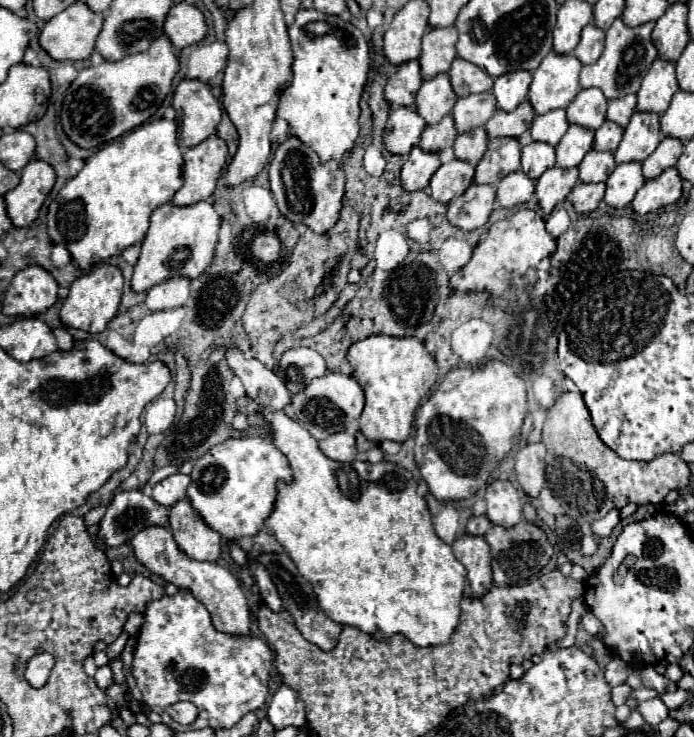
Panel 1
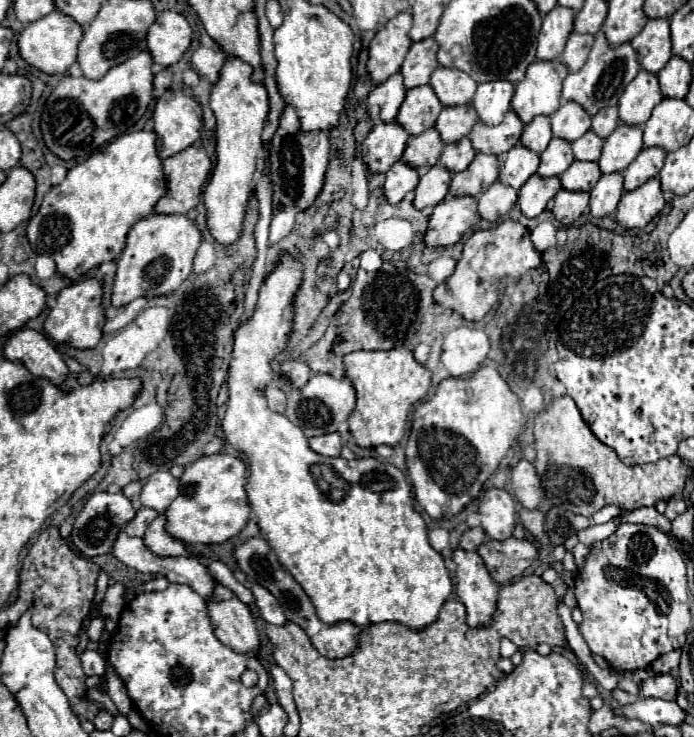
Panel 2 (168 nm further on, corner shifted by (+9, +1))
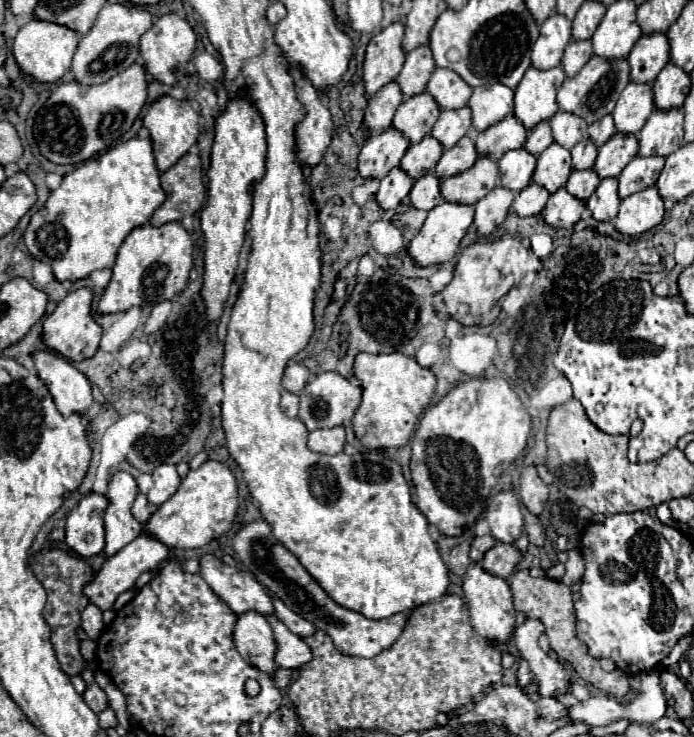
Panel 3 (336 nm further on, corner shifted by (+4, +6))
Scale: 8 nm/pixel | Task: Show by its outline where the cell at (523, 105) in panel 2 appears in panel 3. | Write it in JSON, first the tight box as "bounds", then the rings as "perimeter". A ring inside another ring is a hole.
{"bounds":[514,66,566,130],"perimeter":[[[560,66],[544,70],[544,72],[540,72],[536,68],[526,70],[522,82],[516,88],[516,96],[514,96],[514,116],[522,122],[522,126],[526,130],[534,128],[542,120],[550,120],[558,112],[558,104],[556,104],[554,94],[558,92],[558,86],[562,86],[564,78],[566,78],[566,74],[564,74],[564,70]]]}

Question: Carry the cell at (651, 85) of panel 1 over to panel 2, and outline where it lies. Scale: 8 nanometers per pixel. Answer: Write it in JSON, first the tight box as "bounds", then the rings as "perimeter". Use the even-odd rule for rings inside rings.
{"bounds":[619,69,663,125],"perimeter":[[[641,69],[639,75],[625,87],[619,99],[619,119],[627,125],[643,125],[661,99],[663,95],[657,75]]]}

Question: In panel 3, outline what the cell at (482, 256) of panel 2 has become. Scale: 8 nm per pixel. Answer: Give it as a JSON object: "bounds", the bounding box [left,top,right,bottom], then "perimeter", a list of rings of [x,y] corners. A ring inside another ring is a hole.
{"bounds":[434,236,542,326],"perimeter":[[[502,236],[494,242],[476,242],[458,258],[452,282],[434,296],[434,310],[458,320],[462,326],[490,326],[502,308],[502,300],[512,286],[518,286],[526,272],[542,270],[542,262],[522,246],[514,236]]]}

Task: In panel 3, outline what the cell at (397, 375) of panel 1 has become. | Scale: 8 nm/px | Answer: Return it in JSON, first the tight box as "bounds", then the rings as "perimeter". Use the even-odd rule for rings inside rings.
{"bounds":[352,352,436,448],"perimeter":[[[400,352],[392,354],[358,354],[354,362],[354,376],[360,380],[362,397],[352,424],[356,438],[366,448],[402,448],[410,442],[416,422],[430,404],[436,388],[432,370],[418,366],[418,362]]]}

